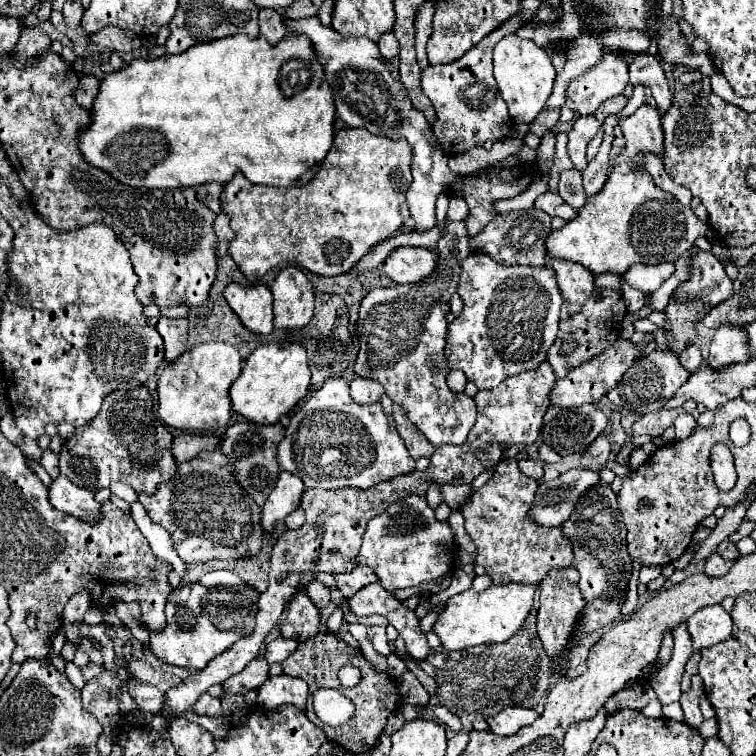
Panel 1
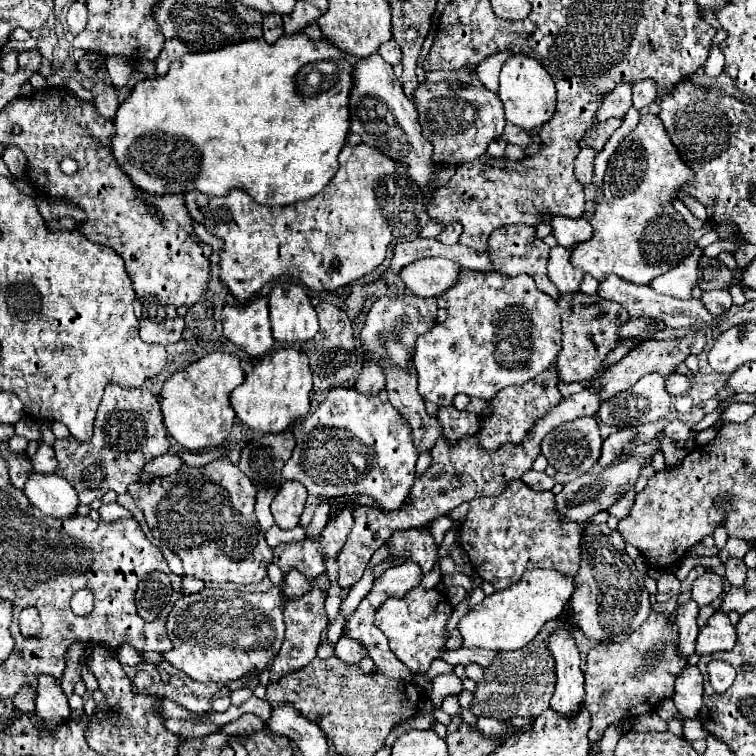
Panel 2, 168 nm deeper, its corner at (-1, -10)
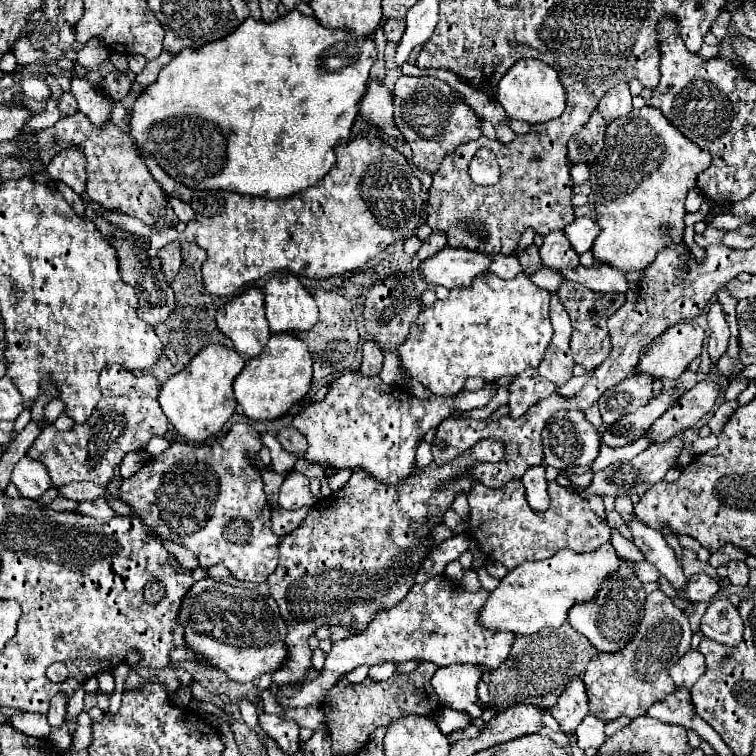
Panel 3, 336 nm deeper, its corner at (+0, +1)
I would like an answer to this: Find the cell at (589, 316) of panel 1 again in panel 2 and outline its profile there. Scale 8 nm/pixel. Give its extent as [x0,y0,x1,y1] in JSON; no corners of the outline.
[556,295,630,381]

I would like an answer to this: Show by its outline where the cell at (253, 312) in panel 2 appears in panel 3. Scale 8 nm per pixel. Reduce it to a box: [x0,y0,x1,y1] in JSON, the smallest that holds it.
[217,288,271,358]

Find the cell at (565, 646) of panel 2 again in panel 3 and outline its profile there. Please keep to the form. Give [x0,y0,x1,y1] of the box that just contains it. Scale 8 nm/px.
[551,676,589,732]

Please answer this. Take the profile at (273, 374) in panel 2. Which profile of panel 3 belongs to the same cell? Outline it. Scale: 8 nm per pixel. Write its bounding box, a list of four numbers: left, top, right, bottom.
[233,334,313,420]

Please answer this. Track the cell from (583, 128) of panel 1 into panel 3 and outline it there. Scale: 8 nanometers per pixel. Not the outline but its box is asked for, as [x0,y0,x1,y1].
[571,162,589,184]

